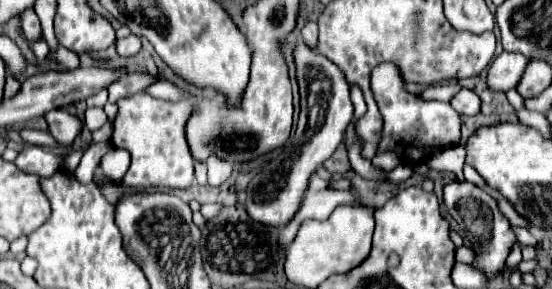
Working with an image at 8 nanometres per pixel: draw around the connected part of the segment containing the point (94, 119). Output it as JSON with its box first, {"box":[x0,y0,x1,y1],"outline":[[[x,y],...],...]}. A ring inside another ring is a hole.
{"box":[84,107,108,131],"outline":[[[92,107],[86,109],[86,119],[84,119],[84,123],[86,123],[86,127],[88,127],[90,131],[100,129],[102,123],[106,123],[106,119],[108,119],[108,117],[106,117],[103,108]]]}

